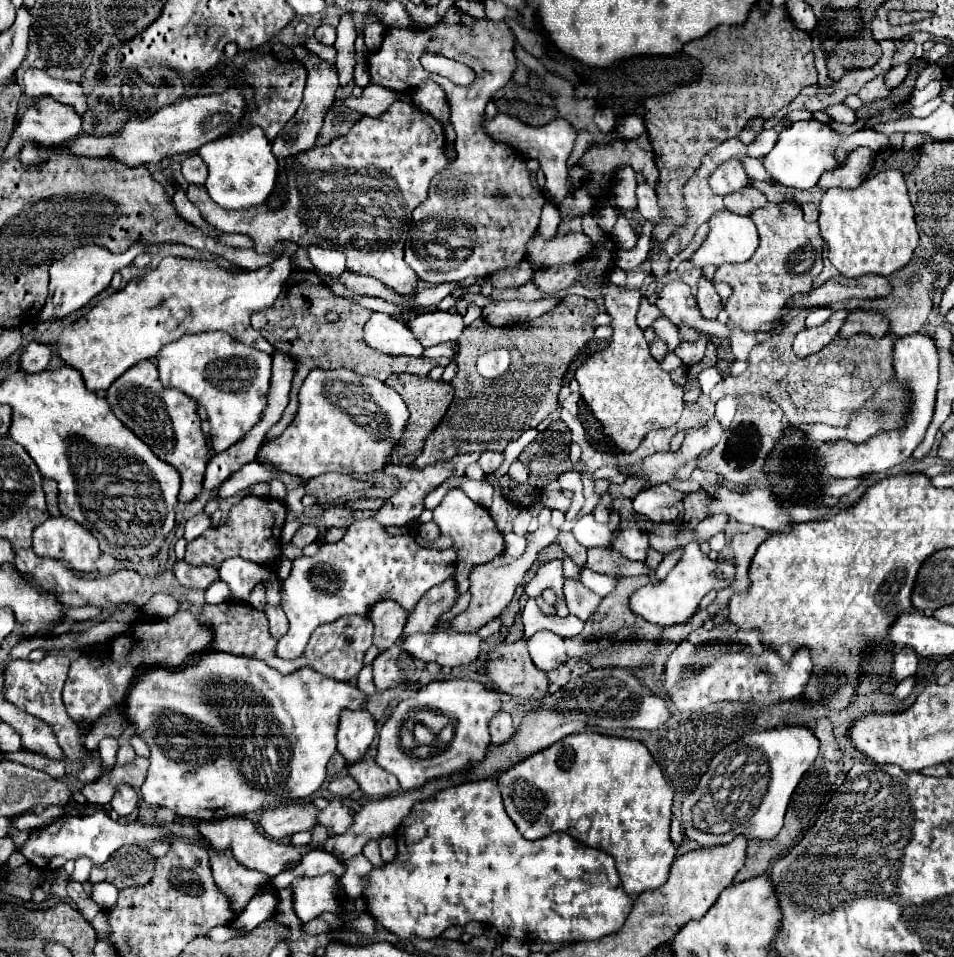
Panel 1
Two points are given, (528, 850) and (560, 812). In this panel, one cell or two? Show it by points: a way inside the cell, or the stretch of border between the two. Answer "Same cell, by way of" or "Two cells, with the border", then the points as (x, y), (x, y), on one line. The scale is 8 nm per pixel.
Two cells, with the border (507, 814), (518, 828), (518, 831), (526, 839), (535, 841), (552, 833), (564, 832), (575, 837), (580, 843), (586, 844)

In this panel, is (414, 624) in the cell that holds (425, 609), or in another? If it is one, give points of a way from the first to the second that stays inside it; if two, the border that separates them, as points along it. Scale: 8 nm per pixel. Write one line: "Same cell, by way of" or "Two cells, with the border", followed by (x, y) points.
Same cell, by way of (422, 616)

